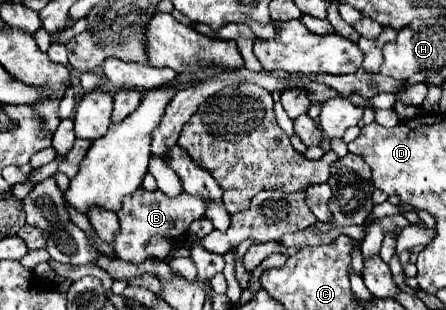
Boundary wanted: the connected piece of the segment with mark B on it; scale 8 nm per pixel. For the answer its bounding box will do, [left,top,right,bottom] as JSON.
[115,188,209,262]

